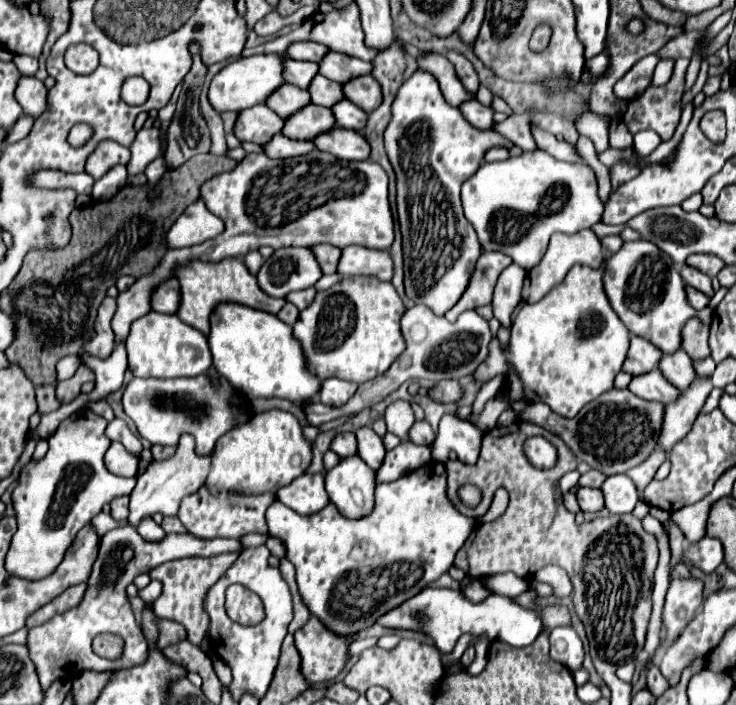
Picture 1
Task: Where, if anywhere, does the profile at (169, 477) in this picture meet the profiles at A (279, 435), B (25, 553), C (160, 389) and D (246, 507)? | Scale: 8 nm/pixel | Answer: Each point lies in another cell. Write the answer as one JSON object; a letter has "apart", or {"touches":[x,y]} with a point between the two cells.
{"A":{"touches":[209,469]},"B":{"touches":[134,486]},"C":{"touches":[194,444]},"D":{"touches":[188,496]}}

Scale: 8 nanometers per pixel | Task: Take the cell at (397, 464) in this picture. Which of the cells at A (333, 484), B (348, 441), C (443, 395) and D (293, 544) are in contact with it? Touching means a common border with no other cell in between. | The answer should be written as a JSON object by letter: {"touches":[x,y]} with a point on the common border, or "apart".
{"A":{"touches":[375,477]},"B":"apart","C":"apart","D":{"touches":[404,474]}}

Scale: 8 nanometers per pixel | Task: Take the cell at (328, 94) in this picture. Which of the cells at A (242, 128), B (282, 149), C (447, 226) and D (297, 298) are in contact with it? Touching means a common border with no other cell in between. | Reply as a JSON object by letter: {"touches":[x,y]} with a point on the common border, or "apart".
{"A":"apart","B":"apart","C":"apart","D":"apart"}

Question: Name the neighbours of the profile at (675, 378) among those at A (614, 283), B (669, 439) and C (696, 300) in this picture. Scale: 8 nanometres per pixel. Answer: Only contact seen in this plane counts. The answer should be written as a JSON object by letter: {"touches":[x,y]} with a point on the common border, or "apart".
{"A":{"touches":[672,352]},"B":{"touches":[690,384]},"C":"apart"}

